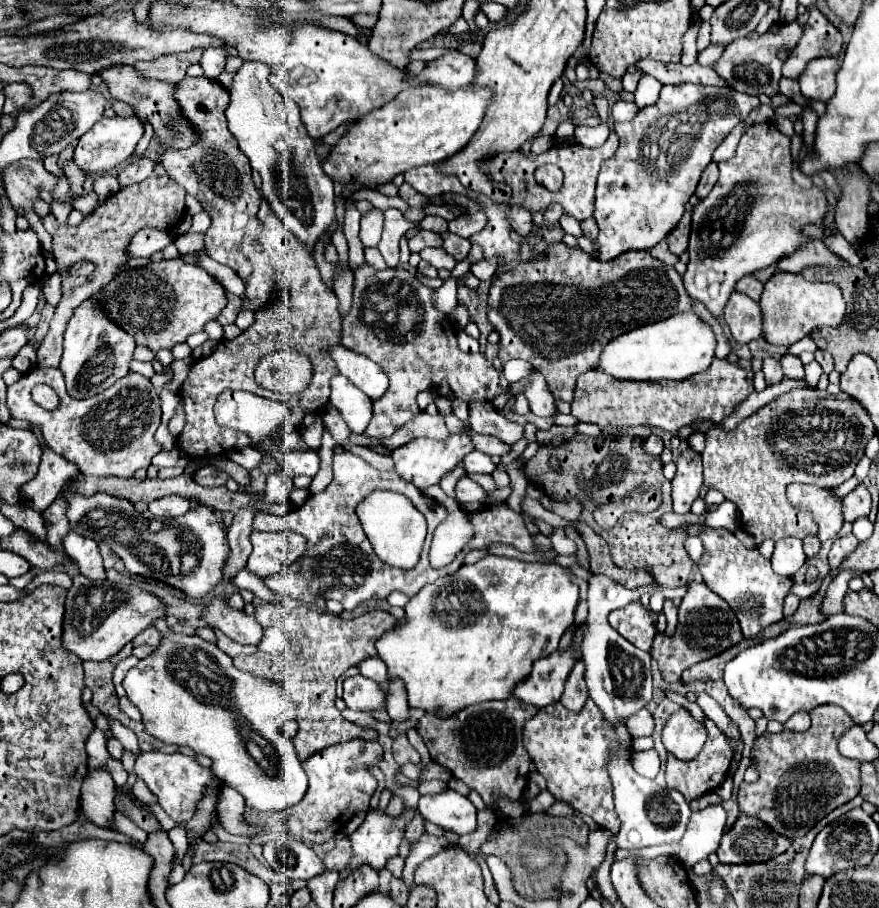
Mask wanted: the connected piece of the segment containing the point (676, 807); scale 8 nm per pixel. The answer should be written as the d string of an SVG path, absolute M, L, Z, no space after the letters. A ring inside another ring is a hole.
M613 746L613 758L609 762L609 774L613 782L615 810L621 820L621 830L617 834L617 850L639 850L645 846L673 844L683 838L687 822L691 822L691 806L677 790L661 788L655 780L639 776L631 766L631 748Z

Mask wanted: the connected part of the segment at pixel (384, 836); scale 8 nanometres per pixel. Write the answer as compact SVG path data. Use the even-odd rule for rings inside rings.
M409 806L401 812L401 816L389 816L385 810L371 808L363 820L363 824L349 836L353 844L353 860L343 870L347 874L349 870L369 864L375 870L381 870L385 862L397 854L401 840L405 838L407 822L417 814L417 808Z

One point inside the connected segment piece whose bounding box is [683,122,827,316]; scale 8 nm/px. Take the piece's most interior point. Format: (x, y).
(754, 216)

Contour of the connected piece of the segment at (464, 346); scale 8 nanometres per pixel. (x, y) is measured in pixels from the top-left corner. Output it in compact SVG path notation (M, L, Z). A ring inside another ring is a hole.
M465 330L457 332L457 344L463 352L479 352L479 342L473 336L465 334Z

